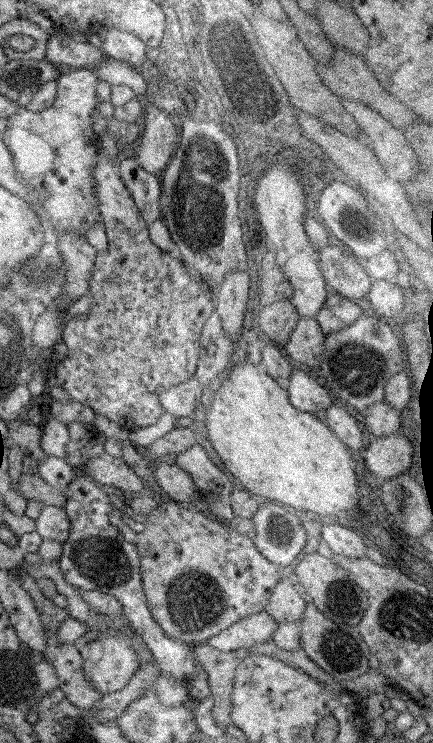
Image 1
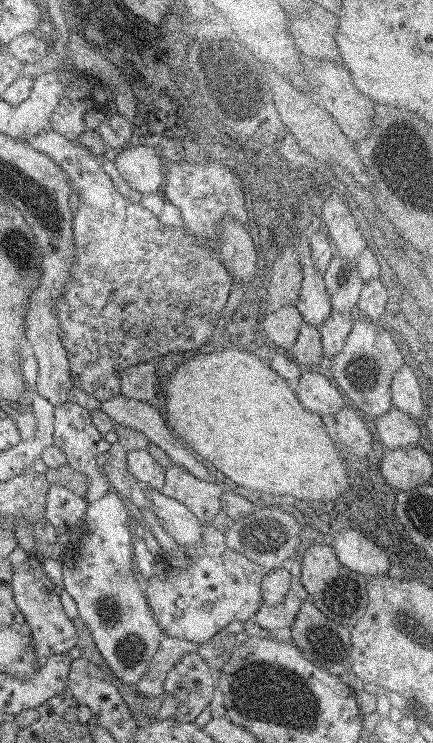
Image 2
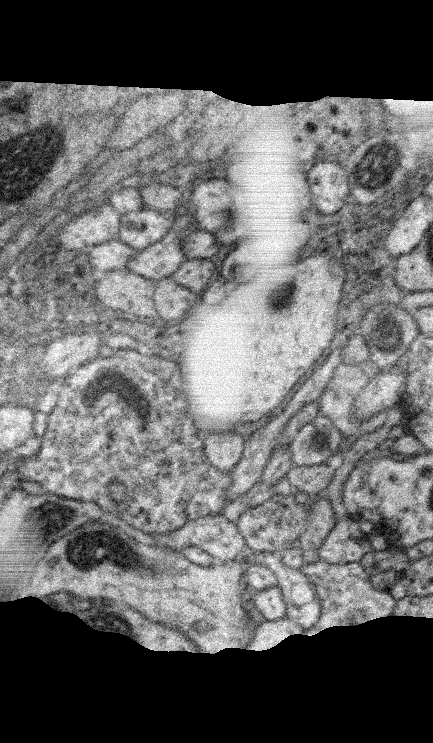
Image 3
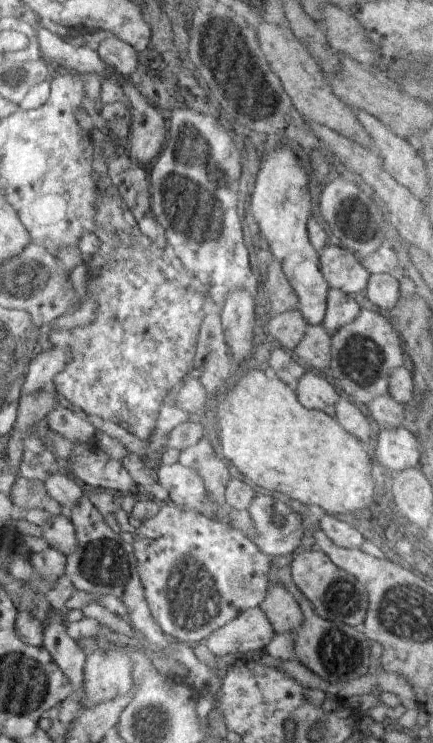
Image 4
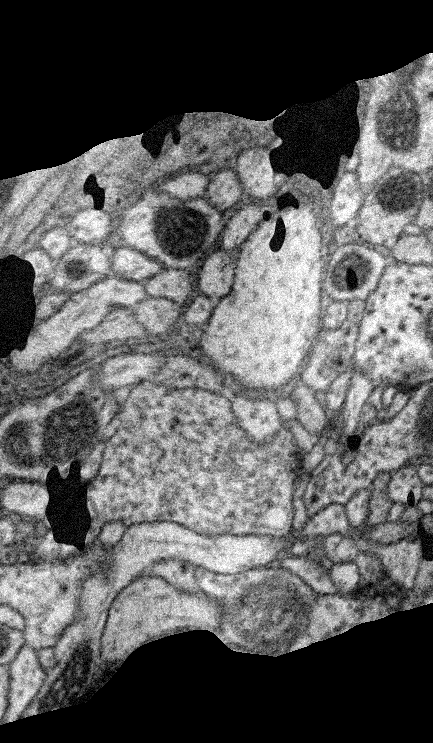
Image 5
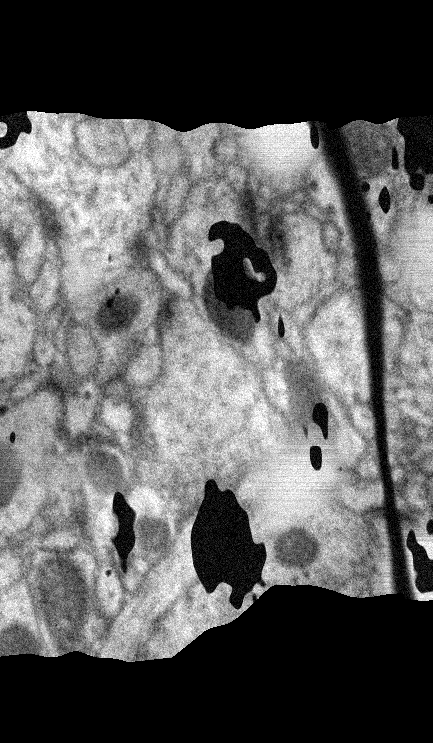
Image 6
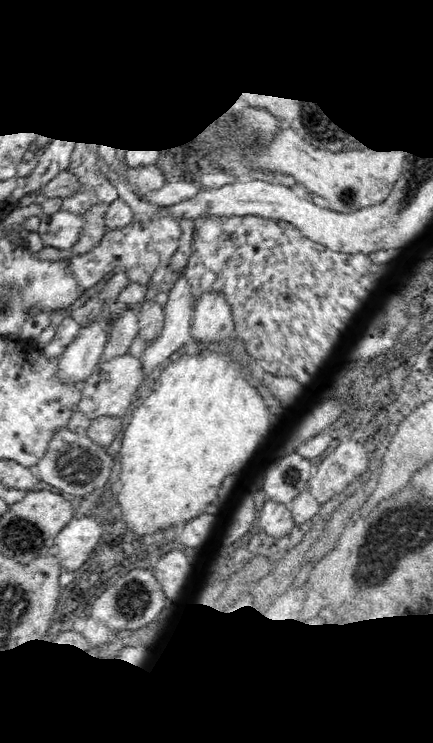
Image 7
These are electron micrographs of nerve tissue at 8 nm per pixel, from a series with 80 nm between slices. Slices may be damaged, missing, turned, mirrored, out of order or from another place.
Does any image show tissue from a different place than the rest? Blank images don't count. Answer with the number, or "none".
6

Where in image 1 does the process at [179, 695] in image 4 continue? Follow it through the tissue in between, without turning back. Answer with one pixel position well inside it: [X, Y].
[149, 725]

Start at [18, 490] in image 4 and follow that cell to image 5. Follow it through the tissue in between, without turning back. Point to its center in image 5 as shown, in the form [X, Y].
[380, 502]

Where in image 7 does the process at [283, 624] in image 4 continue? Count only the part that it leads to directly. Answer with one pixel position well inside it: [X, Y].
[12, 475]

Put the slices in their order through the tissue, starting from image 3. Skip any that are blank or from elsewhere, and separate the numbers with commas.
3, 2, 7, 5, 1, 4

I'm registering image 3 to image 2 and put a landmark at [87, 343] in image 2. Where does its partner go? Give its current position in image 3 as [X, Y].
[182, 498]

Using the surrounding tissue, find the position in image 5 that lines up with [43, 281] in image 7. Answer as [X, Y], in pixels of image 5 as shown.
[403, 437]

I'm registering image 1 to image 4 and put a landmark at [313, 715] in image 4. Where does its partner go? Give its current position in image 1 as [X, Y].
[320, 715]

